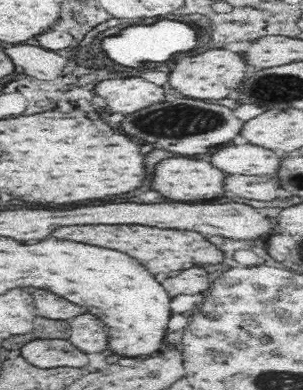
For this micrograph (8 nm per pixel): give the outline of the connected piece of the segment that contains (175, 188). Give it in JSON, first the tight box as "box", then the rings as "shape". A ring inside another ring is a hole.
{"box":[152,157,224,201],"shape":[[[170,157],[154,167],[152,189],[174,201],[204,201],[224,193],[224,173],[210,163]]]}

